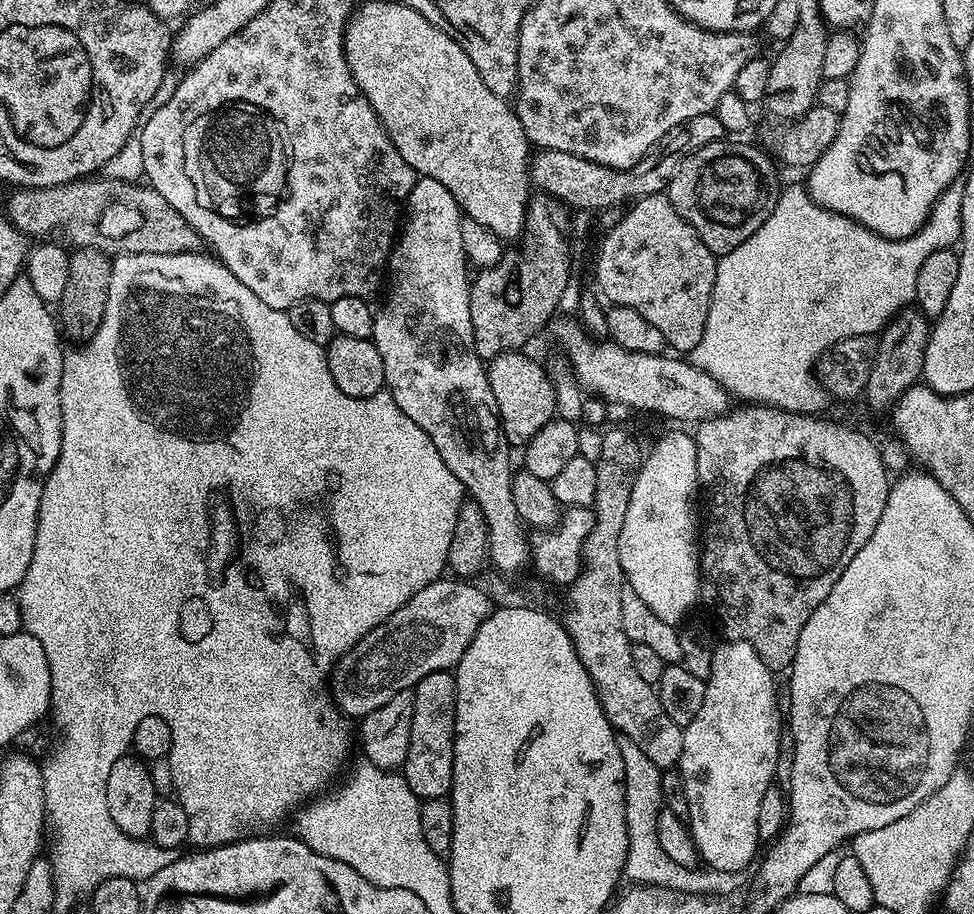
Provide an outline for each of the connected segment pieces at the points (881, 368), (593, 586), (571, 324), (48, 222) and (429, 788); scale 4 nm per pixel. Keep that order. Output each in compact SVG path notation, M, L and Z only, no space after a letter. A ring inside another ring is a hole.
M909 306L903 312L899 312L879 333L874 370L870 370L870 382L864 391L866 400L869 400L874 407L892 409L906 390L921 383L929 331L929 318L915 307Z
M628 428L607 429L602 441L602 454L596 461L596 522L584 543L584 567L575 582L567 585L568 601L564 604L562 623L582 666L586 666L590 674L592 685L600 695L600 704L613 728L619 735L630 738L630 742L634 742L634 746L638 746L638 750L642 750L654 766L672 770L682 758L683 727L674 722L666 710L662 710L659 691L653 685L642 682L638 670L634 670L633 643L622 626L622 590L626 581L618 554L618 538L622 538L630 494L634 494L634 482L638 482L638 470L642 470L644 465L646 448Z
M579 319L558 320L555 321L556 340L565 353L560 352L571 365L571 371L585 393L612 406L621 404L640 412L657 412L660 416L681 420L684 426L695 426L729 411L730 397L726 389L687 359L672 354L631 352L611 339L592 335Z
M101 177L75 180L69 184L59 184L49 188L16 186L9 192L12 193L8 196L7 218L28 238L33 238L32 236L59 238L73 249L93 248L111 256L130 253L188 253L197 252L202 246L200 235L182 218L182 214L179 214L174 206L170 206L162 194L158 194L146 184Z
M451 671L426 674L414 689L414 726L410 726L410 750L402 769L404 781L421 801L451 793L455 741L456 677Z

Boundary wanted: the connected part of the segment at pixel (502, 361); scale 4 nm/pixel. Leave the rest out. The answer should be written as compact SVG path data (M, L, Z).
M524 350L503 352L486 364L490 390L494 390L494 402L498 402L504 437L512 446L528 444L530 438L534 438L534 434L538 434L538 430L557 415L555 386L549 369L526 353Z

